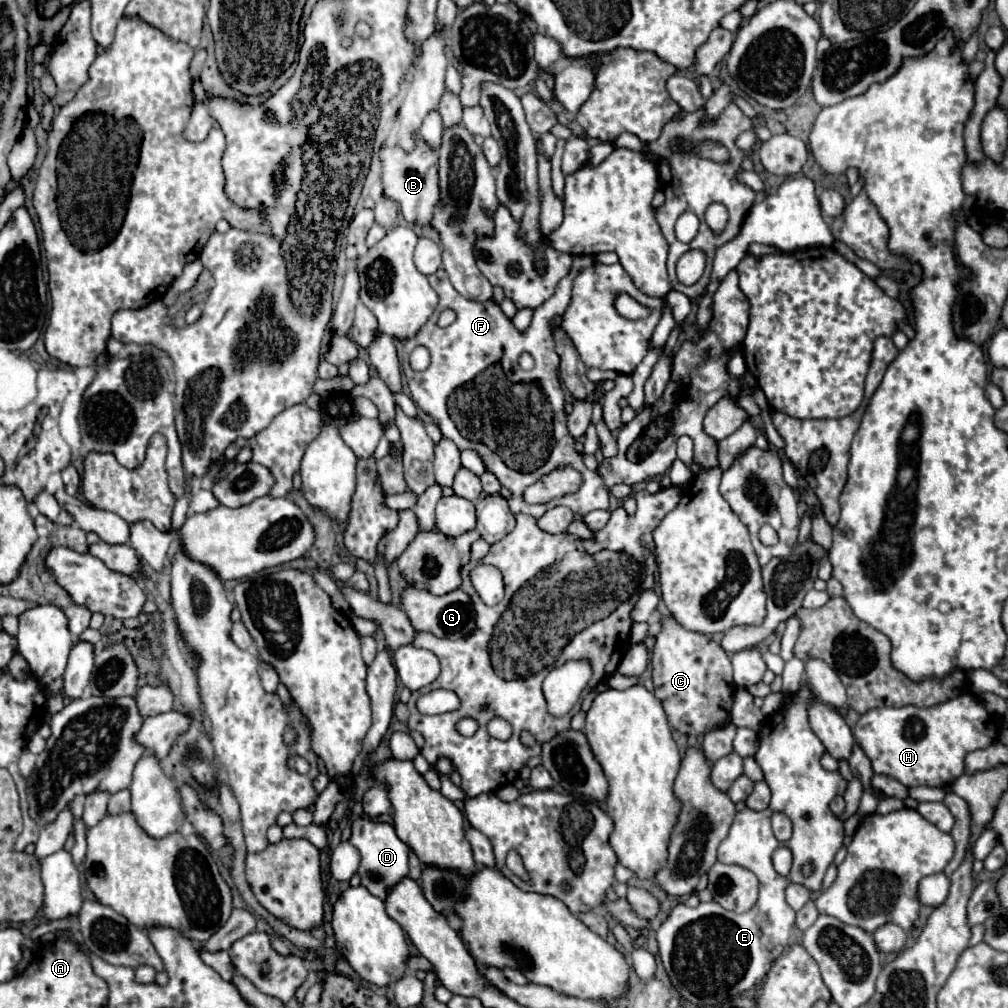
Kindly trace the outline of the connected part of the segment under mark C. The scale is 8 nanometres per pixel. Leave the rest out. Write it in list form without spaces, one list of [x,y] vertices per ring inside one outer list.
[[[672,616],[662,618],[662,630],[656,636],[650,662],[654,694],[662,702],[668,724],[674,730],[698,736],[730,722],[730,708],[736,694],[736,686],[732,686],[732,664],[722,646],[710,636],[686,630]]]

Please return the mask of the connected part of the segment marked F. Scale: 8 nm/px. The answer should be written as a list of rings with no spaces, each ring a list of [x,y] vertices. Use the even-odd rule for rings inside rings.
[[[574,256],[574,266],[570,270],[570,274],[566,278],[562,278],[556,286],[556,294],[546,300],[542,306],[538,306],[534,310],[534,316],[532,316],[532,322],[530,326],[520,332],[514,328],[512,320],[500,310],[500,306],[496,304],[496,300],[488,300],[488,302],[472,302],[468,298],[464,298],[462,294],[458,294],[454,290],[454,286],[450,284],[450,278],[448,274],[440,268],[438,272],[430,274],[428,280],[430,280],[430,286],[440,294],[440,302],[432,314],[432,318],[426,322],[426,326],[412,338],[412,340],[406,340],[404,342],[404,352],[402,352],[402,370],[406,374],[406,380],[408,380],[408,386],[410,386],[410,394],[412,394],[412,400],[416,406],[420,406],[428,416],[436,418],[436,424],[438,428],[442,430],[442,436],[452,440],[458,450],[474,450],[478,452],[478,456],[482,458],[484,466],[488,472],[492,472],[498,482],[502,486],[506,486],[512,496],[508,498],[508,506],[514,514],[518,512],[524,512],[524,514],[530,514],[534,518],[540,518],[544,516],[546,510],[554,508],[554,506],[568,506],[574,514],[578,516],[586,516],[588,512],[592,510],[606,510],[608,508],[608,488],[604,486],[602,478],[598,472],[592,472],[584,466],[582,462],[582,456],[580,452],[576,450],[574,446],[574,438],[568,434],[568,428],[566,428],[566,412],[564,412],[564,392],[562,392],[562,384],[560,384],[560,378],[558,378],[558,354],[554,350],[554,338],[552,338],[552,318],[556,314],[564,314],[568,302],[570,302],[570,290],[572,290],[572,280],[574,276],[586,268],[586,266],[592,266],[594,260],[592,256]],[[444,308],[452,308],[456,310],[458,318],[446,326],[446,328],[440,328],[436,322],[438,322],[438,316]],[[416,346],[426,346],[428,352],[430,352],[430,366],[424,370],[424,372],[416,372],[412,370],[410,362],[408,362],[408,356],[410,352],[416,348]],[[486,352],[494,352],[494,362],[500,362],[504,366],[504,372],[508,376],[510,382],[540,382],[540,386],[544,386],[544,394],[548,394],[548,402],[552,402],[552,412],[556,414],[556,422],[554,422],[554,448],[552,448],[552,458],[548,458],[548,462],[544,462],[544,466],[540,466],[540,470],[534,470],[532,474],[520,474],[518,470],[512,470],[508,468],[500,456],[496,456],[488,446],[476,446],[476,442],[468,442],[454,426],[454,422],[450,420],[448,416],[448,410],[446,410],[446,398],[448,394],[452,394],[454,388],[463,386],[465,383],[473,380],[477,374],[480,374],[484,368],[486,368]],[[522,352],[530,352],[532,358],[534,358],[534,368],[532,370],[522,370],[518,366],[518,358]],[[560,464],[570,464],[574,466],[576,470],[582,472],[582,488],[576,492],[576,494],[570,494],[570,496],[564,496],[560,502],[550,502],[546,504],[546,508],[536,508],[532,504],[526,504],[522,500],[522,492],[526,486],[534,484],[540,476],[552,472],[554,468],[558,468]]]

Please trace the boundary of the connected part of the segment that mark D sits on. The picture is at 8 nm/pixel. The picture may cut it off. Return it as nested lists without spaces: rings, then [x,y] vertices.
[[[358,818],[352,824],[350,844],[356,846],[360,850],[360,854],[362,854],[360,868],[358,868],[360,884],[370,894],[386,900],[386,896],[392,890],[392,886],[396,886],[396,882],[400,882],[400,878],[408,876],[408,854],[410,854],[410,848],[396,836],[396,832],[394,832],[394,828],[390,824],[374,824],[368,818]]]

